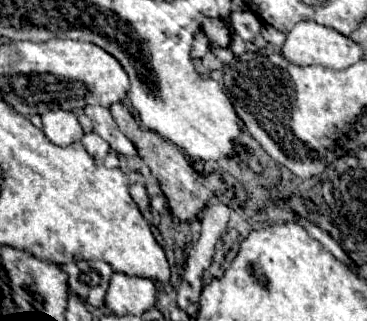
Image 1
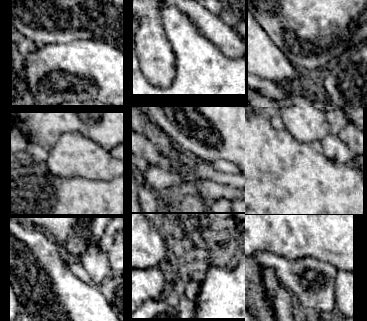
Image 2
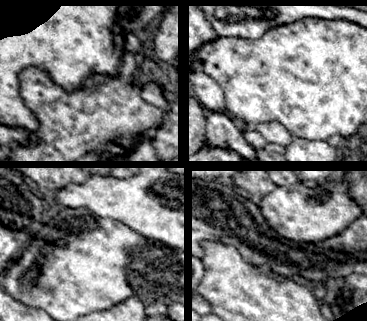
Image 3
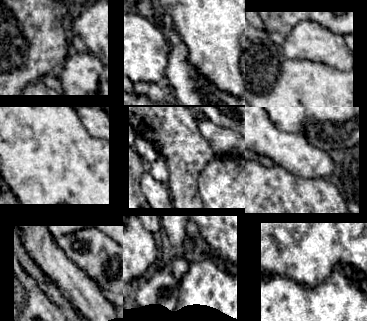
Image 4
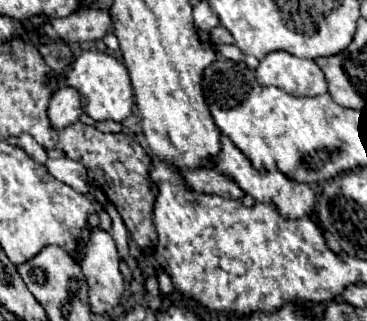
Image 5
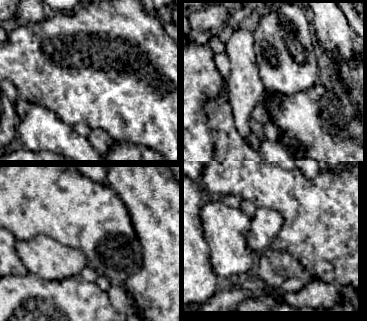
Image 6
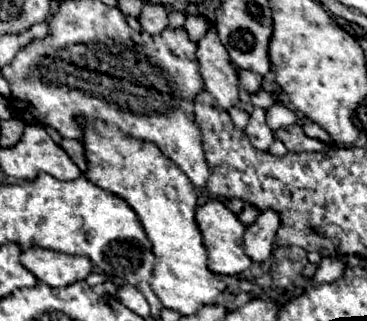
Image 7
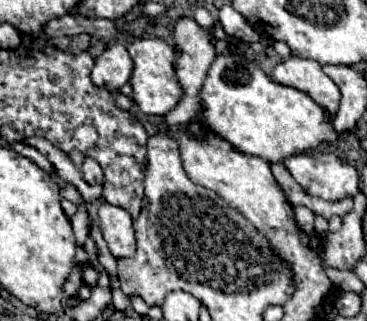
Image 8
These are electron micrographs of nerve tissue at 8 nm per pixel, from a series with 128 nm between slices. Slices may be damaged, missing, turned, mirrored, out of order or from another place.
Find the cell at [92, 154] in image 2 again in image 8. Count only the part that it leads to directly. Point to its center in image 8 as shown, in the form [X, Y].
[307, 75]

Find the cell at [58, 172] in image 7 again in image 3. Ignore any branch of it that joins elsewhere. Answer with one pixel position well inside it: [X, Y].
[173, 209]

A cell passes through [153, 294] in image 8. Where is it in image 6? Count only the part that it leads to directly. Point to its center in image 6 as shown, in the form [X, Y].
[86, 66]

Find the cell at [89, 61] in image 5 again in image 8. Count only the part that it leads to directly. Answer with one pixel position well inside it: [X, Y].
[156, 88]

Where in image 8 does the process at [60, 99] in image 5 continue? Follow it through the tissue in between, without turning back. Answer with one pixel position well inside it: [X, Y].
[115, 67]

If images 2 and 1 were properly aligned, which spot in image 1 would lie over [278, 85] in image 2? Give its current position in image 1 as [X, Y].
[275, 193]

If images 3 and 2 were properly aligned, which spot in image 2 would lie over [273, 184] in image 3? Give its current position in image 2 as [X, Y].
[355, 113]

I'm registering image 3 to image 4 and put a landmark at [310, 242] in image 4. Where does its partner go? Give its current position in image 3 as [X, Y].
[50, 122]

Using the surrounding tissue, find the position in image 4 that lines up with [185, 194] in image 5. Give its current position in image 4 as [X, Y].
[227, 152]

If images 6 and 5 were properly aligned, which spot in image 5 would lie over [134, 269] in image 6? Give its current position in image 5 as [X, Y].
[206, 70]

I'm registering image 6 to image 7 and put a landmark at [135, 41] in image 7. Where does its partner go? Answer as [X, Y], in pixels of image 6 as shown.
[164, 37]

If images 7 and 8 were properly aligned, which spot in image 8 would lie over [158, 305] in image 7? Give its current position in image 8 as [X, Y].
[215, 19]

